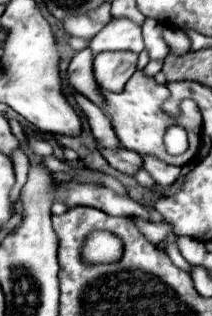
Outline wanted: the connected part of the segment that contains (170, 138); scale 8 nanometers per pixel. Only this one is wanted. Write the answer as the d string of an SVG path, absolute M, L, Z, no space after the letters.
M172 125L170 129L166 129L164 145L166 145L166 151L168 151L170 155L182 155L182 153L188 149L186 131L184 131L180 125Z

